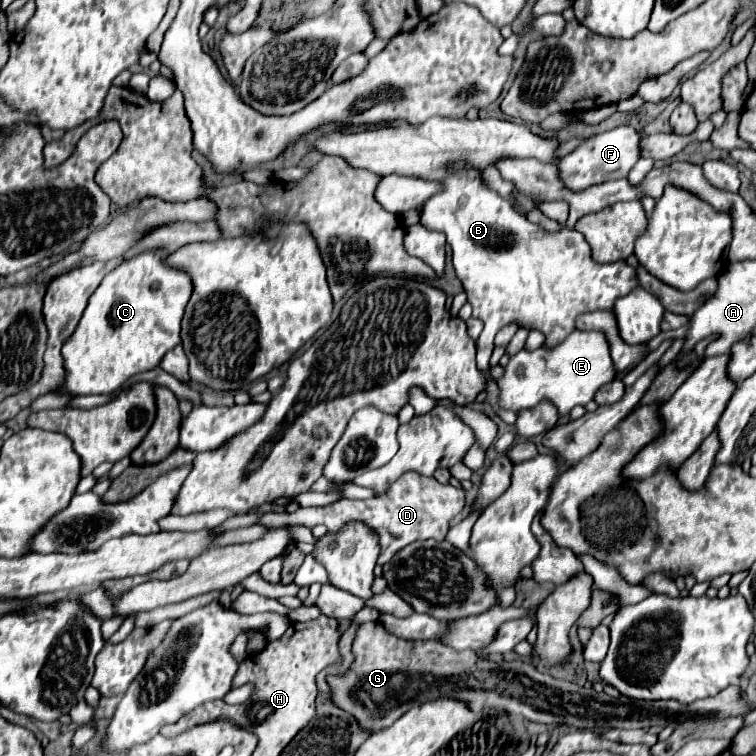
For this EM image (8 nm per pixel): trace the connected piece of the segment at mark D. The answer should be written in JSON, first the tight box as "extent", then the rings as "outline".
{"extent":[258,473,464,565],"outline":[[[406,473],[398,481],[394,481],[384,495],[378,495],[374,499],[340,499],[328,507],[308,507],[298,509],[296,513],[266,513],[258,519],[258,525],[264,527],[282,527],[282,525],[326,525],[328,531],[340,531],[340,527],[346,527],[352,521],[364,521],[366,527],[378,533],[380,537],[380,557],[378,565],[388,563],[402,547],[414,541],[424,539],[436,539],[444,541],[450,521],[464,509],[464,489],[456,489],[452,485],[442,485],[434,477],[422,477],[418,473]]]}

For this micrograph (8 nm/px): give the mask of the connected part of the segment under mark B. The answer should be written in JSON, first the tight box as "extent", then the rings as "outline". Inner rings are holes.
{"extent":[418,161,639,370],"outline":[[[464,161],[450,163],[448,169],[448,175],[440,181],[442,189],[432,195],[418,211],[420,223],[424,227],[446,235],[446,241],[450,243],[454,253],[452,259],[456,275],[462,281],[468,303],[474,309],[472,317],[482,319],[484,323],[484,329],[477,340],[476,364],[479,370],[490,367],[496,333],[510,321],[516,321],[520,327],[542,331],[546,335],[546,345],[554,347],[574,331],[574,321],[580,313],[612,309],[618,297],[629,294],[639,285],[636,269],[630,267],[626,261],[606,265],[592,261],[590,245],[578,231],[562,227],[558,233],[548,233],[542,227],[530,223],[522,213],[512,207],[508,199],[502,199],[484,183],[482,169],[468,167]]]}

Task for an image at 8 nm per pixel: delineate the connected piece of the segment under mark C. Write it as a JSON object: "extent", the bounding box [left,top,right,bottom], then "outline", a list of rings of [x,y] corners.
{"extent":[64,251,193,395],"outline":[[[160,251],[140,253],[112,269],[76,327],[76,333],[64,343],[64,389],[72,395],[114,393],[128,377],[154,369],[166,351],[181,342],[181,321],[193,291],[192,279],[164,263]]]}

